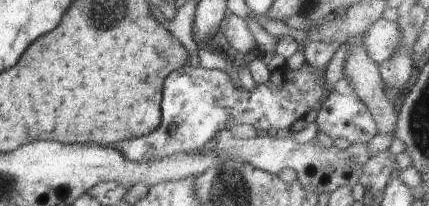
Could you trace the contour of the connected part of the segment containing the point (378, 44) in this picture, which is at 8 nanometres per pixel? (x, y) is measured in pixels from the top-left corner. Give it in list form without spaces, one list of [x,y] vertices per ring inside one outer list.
[[[383,18],[374,21],[364,33],[362,41],[374,63],[388,61],[402,43],[402,33],[396,22]]]

